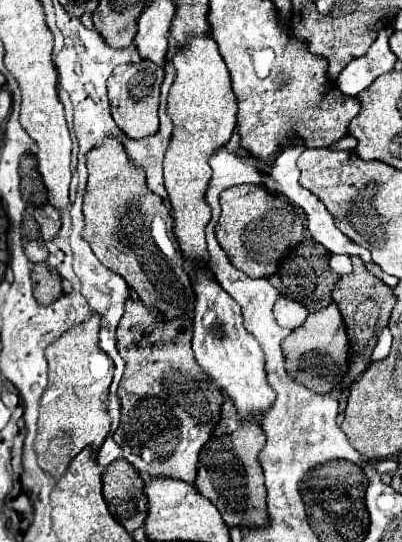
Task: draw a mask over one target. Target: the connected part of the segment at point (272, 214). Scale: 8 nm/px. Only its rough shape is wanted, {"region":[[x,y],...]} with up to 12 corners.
{"region":[[263,186],[221,192],[217,242],[251,278],[303,240],[305,216]]}

